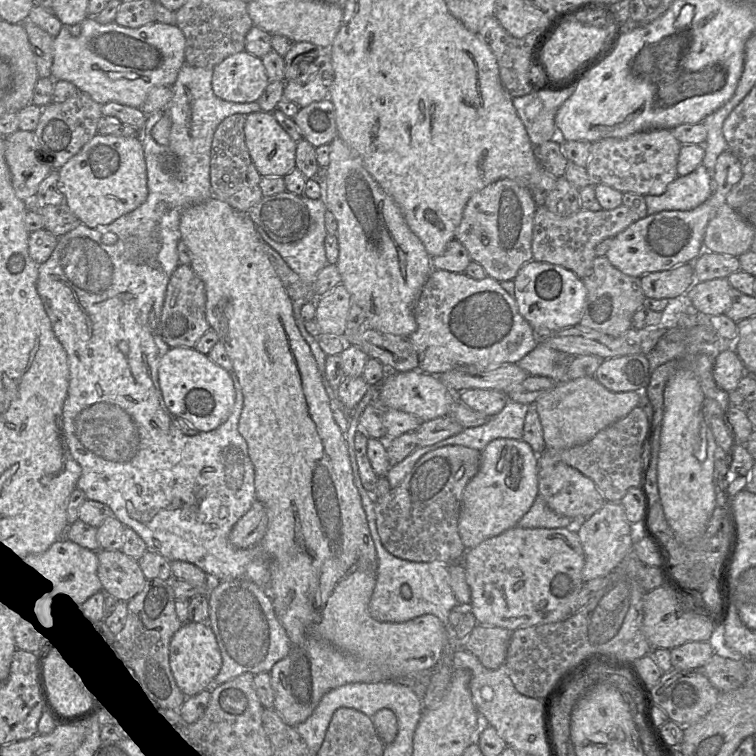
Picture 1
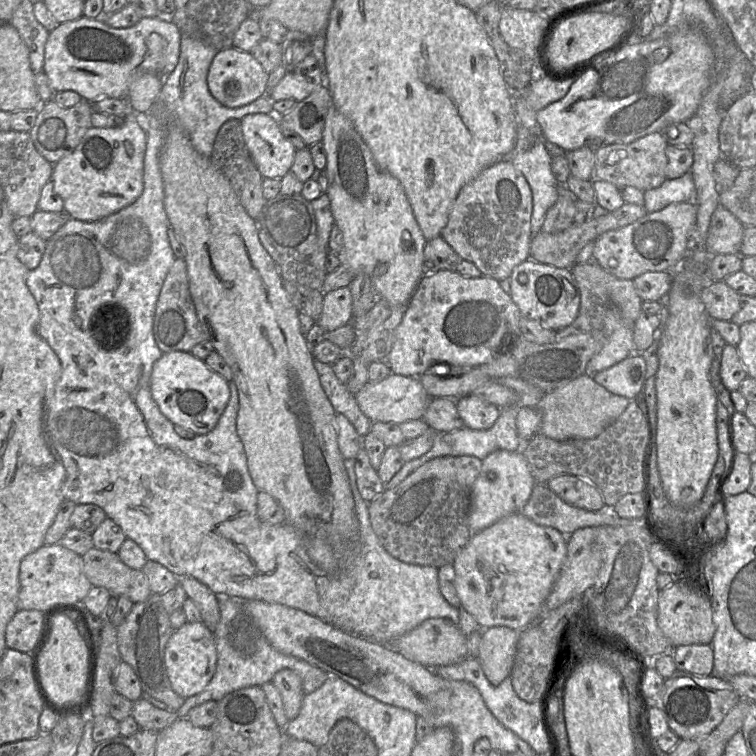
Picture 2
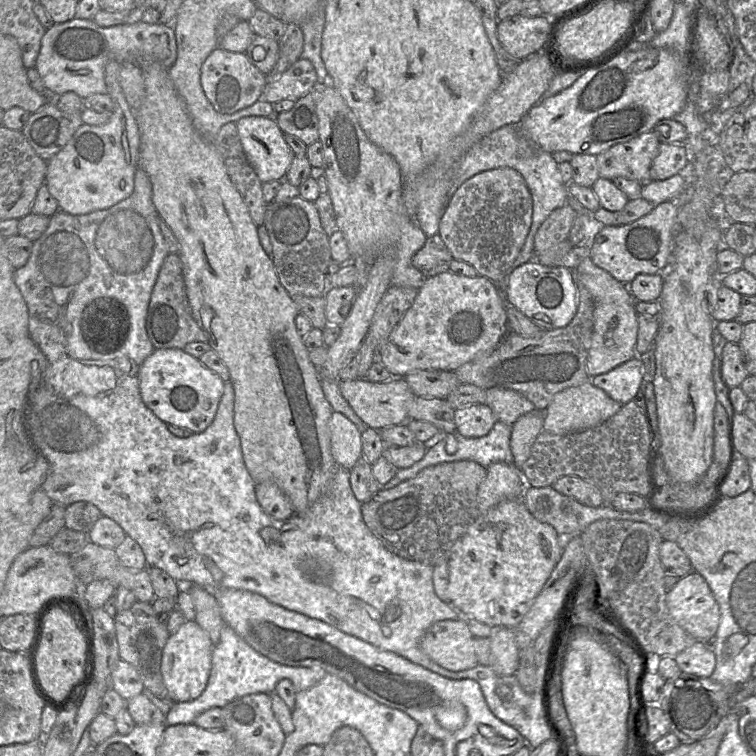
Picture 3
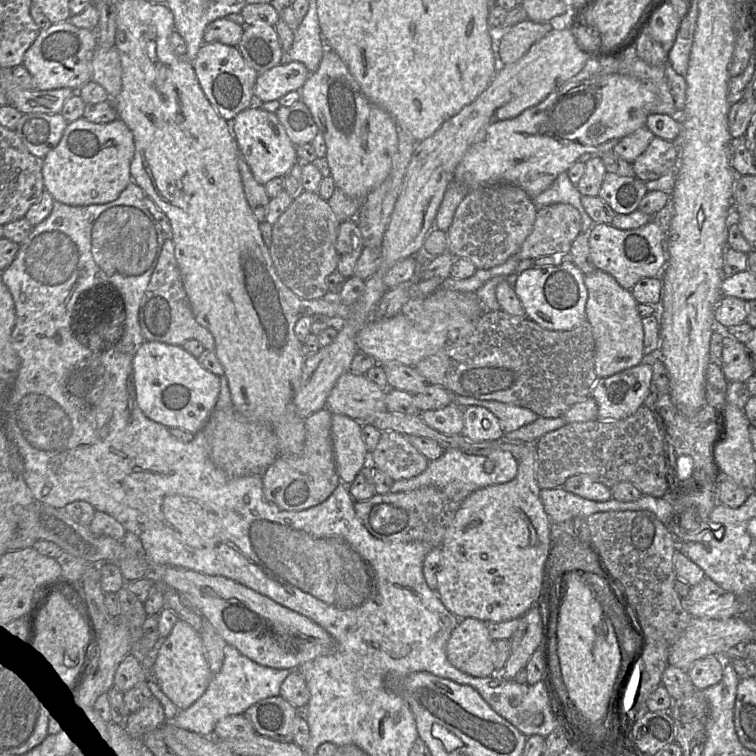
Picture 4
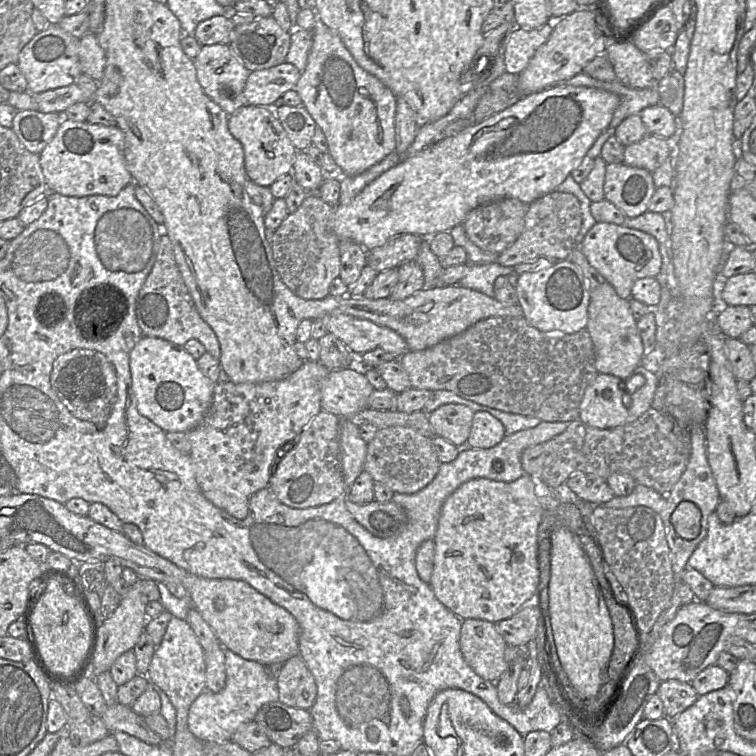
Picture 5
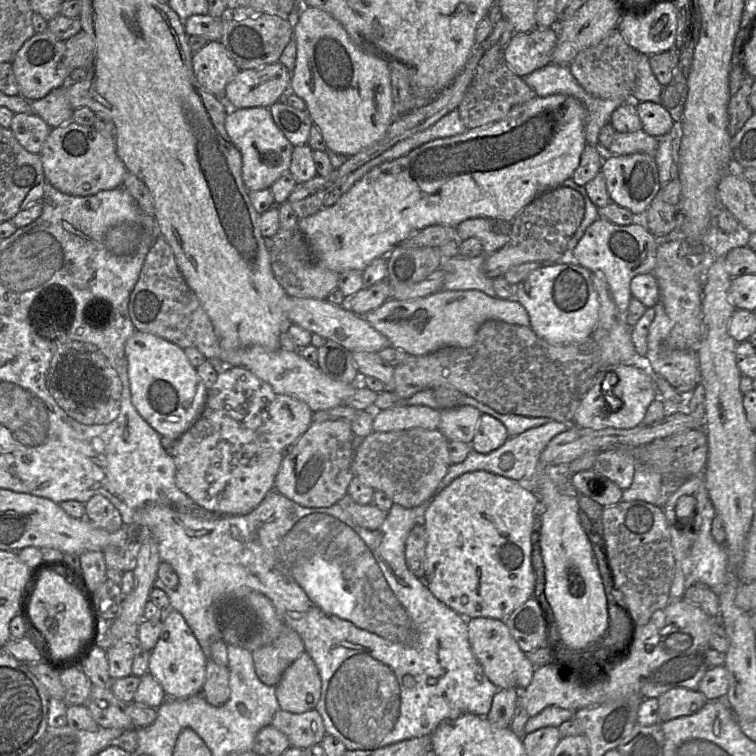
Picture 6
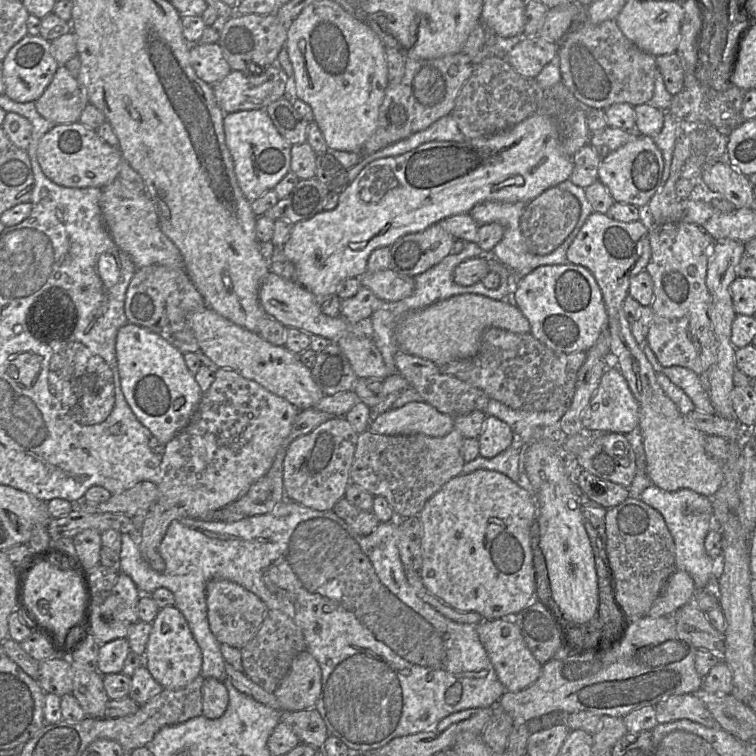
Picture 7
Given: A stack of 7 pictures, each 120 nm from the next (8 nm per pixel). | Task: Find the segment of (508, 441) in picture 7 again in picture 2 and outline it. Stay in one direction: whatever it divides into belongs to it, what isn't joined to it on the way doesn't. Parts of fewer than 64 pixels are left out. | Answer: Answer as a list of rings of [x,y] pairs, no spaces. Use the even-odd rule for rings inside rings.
[[[475,395],[457,399],[456,406],[464,426],[473,430],[486,430],[493,426],[500,416],[501,408]]]

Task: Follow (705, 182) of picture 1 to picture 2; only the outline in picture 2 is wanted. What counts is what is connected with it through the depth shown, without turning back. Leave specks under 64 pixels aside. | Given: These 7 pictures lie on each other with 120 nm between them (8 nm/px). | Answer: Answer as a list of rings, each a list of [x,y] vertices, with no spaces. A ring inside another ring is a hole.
[[[691,172],[676,179],[666,179],[659,187],[644,191],[647,214],[657,212],[672,203],[695,202],[695,184]]]

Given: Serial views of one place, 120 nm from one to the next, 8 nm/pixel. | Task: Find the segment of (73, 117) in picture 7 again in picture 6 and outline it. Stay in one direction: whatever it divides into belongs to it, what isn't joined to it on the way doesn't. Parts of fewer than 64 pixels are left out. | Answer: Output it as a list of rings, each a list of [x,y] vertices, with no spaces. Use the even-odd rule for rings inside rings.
[[[66,87],[52,90],[42,99],[30,103],[31,113],[43,119],[51,128],[72,121],[74,109],[67,97]]]

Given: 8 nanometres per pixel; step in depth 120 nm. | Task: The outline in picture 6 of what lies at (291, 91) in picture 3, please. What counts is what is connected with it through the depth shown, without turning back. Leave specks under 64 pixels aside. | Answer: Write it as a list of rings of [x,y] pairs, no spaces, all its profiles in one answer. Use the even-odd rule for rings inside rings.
[[[276,62],[258,69],[240,70],[227,84],[224,92],[225,102],[231,108],[270,107],[290,87],[291,71],[282,63]]]

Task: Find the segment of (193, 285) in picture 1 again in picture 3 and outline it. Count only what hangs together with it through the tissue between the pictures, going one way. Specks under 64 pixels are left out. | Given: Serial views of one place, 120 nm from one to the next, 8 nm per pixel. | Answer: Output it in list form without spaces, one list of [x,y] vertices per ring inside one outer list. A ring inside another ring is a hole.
[[[177,253],[165,258],[154,285],[146,316],[147,335],[155,349],[183,349],[190,342],[209,342],[209,335],[192,316],[183,278],[182,262]]]

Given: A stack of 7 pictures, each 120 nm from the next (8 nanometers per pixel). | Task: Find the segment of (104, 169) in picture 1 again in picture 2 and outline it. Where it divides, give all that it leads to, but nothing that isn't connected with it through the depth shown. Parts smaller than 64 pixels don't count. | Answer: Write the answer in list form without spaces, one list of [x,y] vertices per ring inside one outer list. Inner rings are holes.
[[[131,113],[120,127],[91,127],[74,152],[54,164],[51,181],[70,218],[100,221],[133,204],[141,196],[146,152],[142,116],[145,115]]]

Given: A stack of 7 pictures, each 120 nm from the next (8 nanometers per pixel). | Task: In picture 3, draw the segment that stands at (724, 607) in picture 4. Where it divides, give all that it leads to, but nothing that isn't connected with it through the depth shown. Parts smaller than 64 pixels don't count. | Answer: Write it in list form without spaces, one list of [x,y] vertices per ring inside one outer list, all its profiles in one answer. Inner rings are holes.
[[[694,570],[680,578],[666,594],[673,620],[691,637],[707,641],[715,637],[720,622],[719,606],[705,579]]]

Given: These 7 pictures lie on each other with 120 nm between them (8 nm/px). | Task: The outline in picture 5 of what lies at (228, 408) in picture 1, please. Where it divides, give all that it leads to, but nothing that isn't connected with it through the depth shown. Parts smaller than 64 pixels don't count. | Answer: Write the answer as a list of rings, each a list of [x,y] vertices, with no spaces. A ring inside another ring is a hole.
[[[142,336],[130,352],[129,368],[131,374],[132,390],[136,399],[136,407],[138,412],[160,427],[163,431],[188,432],[203,420],[212,403],[214,387],[216,383],[211,381],[201,372],[197,366],[197,360],[195,360],[193,356],[183,348],[183,346],[176,345],[162,338]]]

